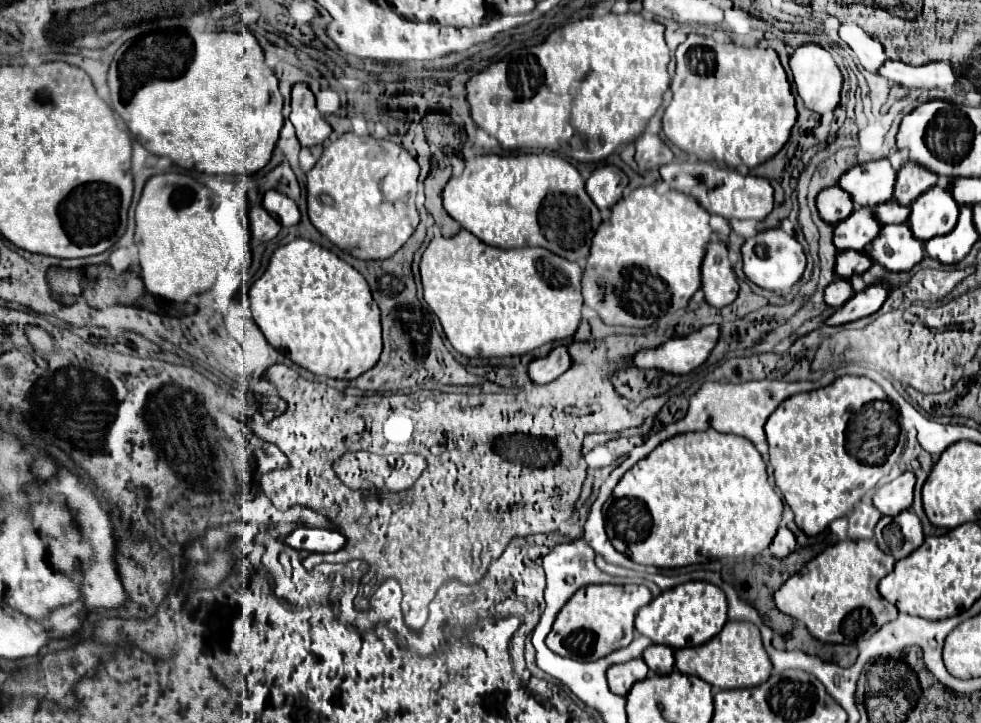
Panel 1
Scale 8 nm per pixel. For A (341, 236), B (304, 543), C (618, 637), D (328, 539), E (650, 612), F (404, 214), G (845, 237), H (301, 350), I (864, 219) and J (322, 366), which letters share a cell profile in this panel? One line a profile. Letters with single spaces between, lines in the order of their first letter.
A F
B D
C
E
G I
H J

